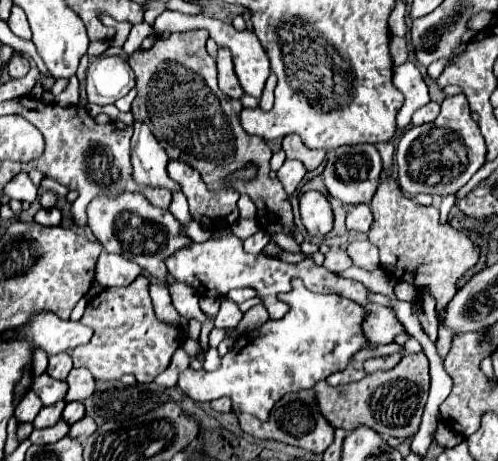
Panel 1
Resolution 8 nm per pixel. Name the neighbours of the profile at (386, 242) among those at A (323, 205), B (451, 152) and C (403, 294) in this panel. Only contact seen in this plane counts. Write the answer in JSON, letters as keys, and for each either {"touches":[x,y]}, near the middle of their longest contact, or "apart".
{"A":"apart","B":{"touches":[401,188]},"C":{"touches":[411,285]}}

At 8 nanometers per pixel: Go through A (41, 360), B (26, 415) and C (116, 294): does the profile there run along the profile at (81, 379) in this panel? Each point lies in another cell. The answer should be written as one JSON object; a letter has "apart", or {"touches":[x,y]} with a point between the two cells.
{"A":"apart","B":"apart","C":{"touches":[88,370]}}

